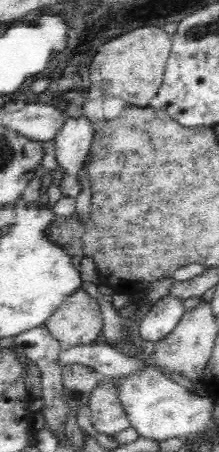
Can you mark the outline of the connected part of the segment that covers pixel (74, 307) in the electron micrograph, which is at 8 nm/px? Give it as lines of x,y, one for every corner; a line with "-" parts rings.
80,289
56,309
44,326
64,348
96,343
104,331
101,304

